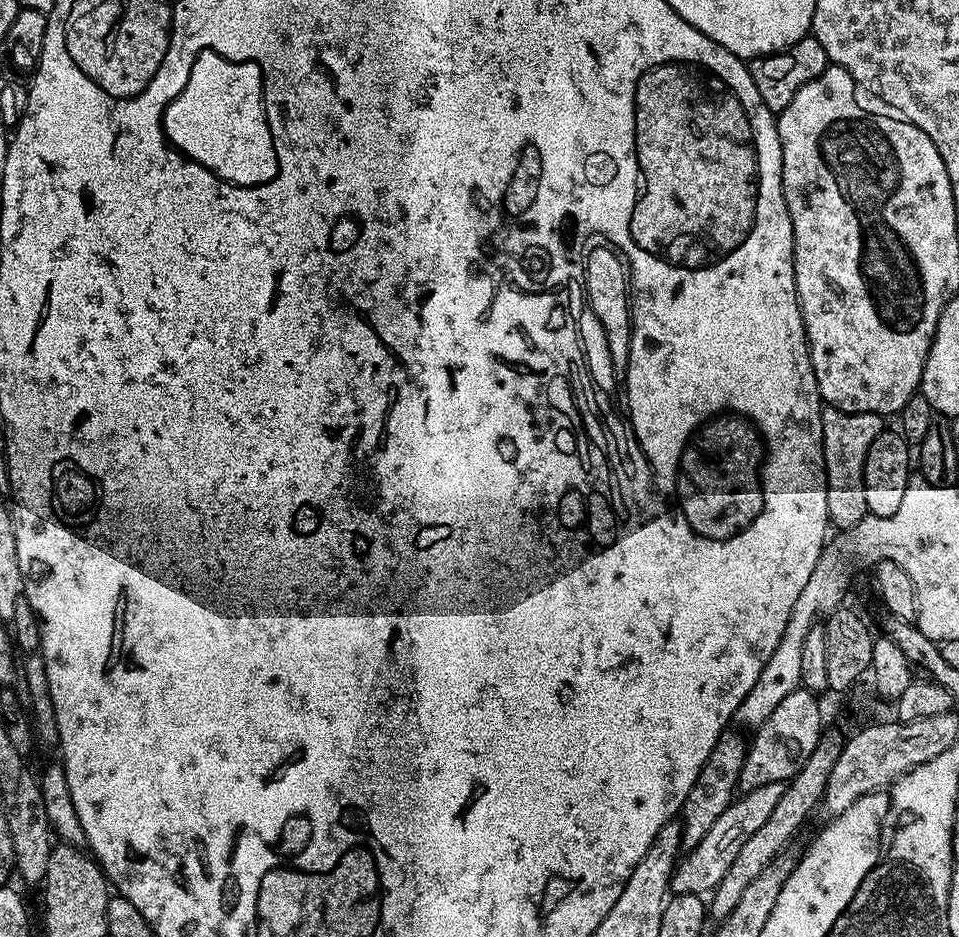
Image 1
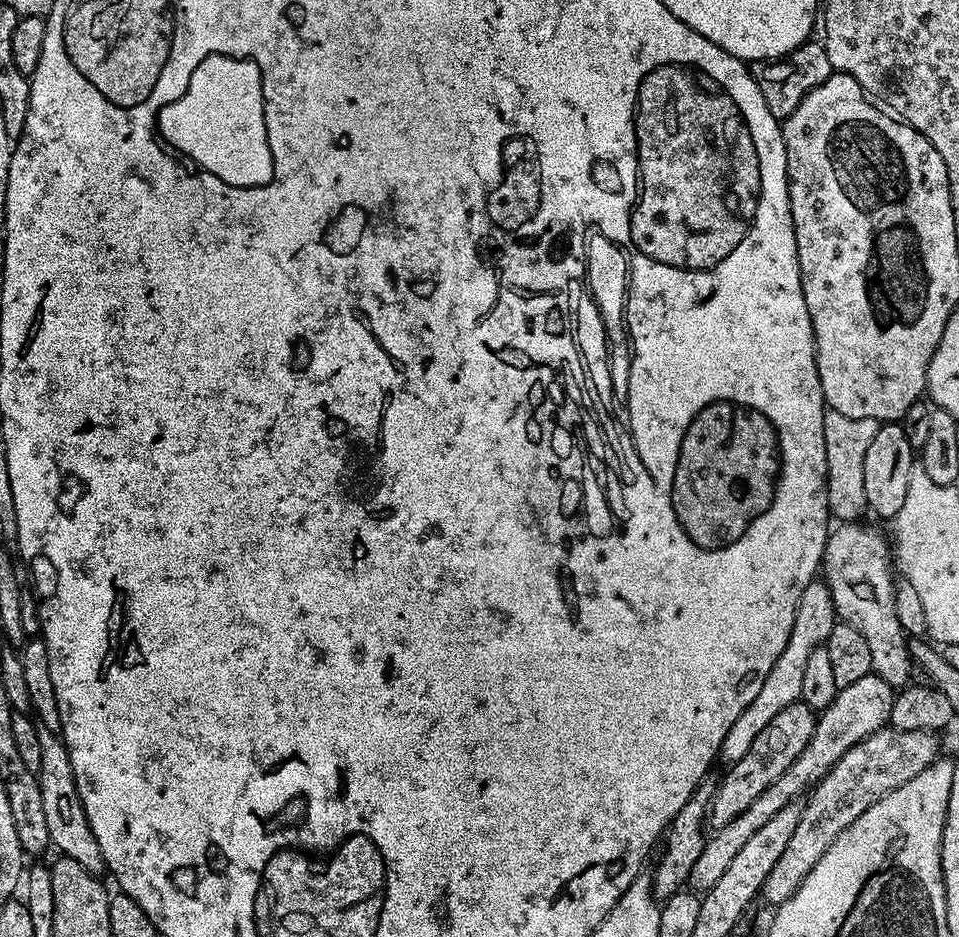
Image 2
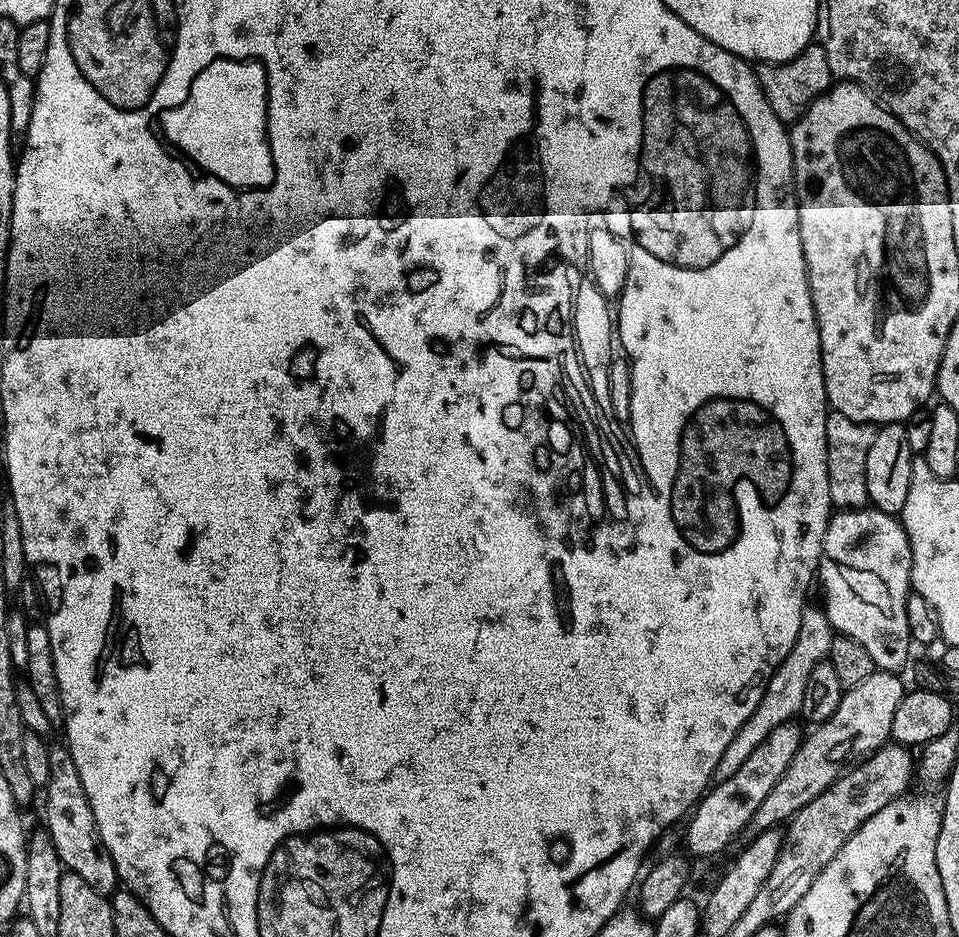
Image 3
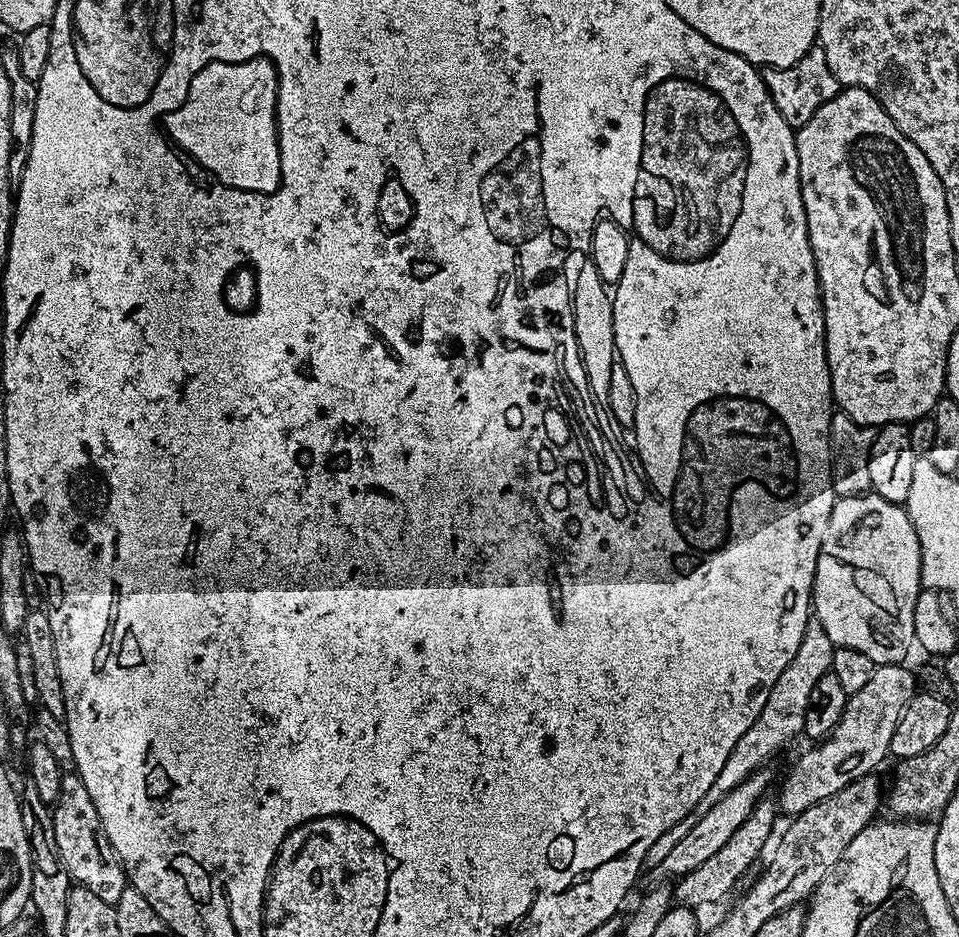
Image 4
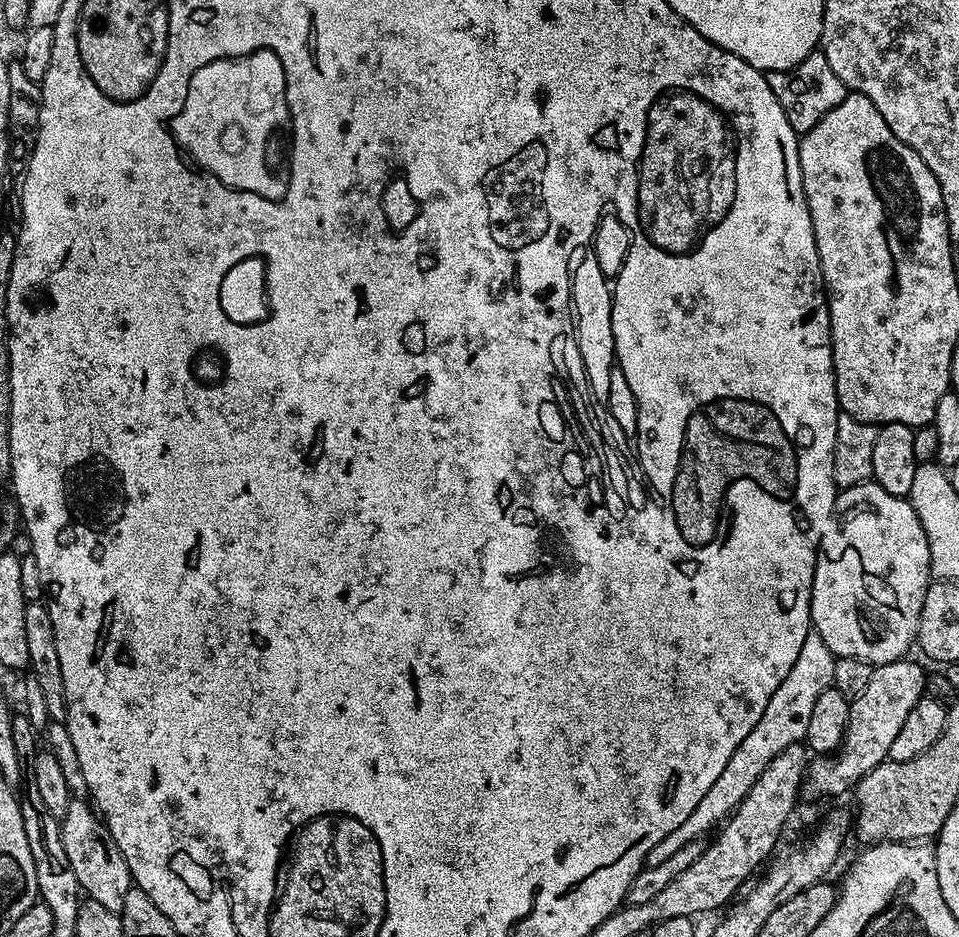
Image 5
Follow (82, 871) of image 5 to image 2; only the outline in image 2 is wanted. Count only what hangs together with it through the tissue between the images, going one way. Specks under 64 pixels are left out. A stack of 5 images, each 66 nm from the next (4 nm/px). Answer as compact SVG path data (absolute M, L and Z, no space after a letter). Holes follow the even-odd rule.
M46 726L40 728L38 746L42 746L42 766L35 774L42 790L42 814L46 817L46 830L50 830L49 845L57 848L60 856L74 858L82 870L93 874L103 873L102 846L98 846L98 838L94 838L94 830L90 830L90 818L86 818L82 798L78 798L78 782L74 782L74 766L70 766L67 746L57 733L51 732Z

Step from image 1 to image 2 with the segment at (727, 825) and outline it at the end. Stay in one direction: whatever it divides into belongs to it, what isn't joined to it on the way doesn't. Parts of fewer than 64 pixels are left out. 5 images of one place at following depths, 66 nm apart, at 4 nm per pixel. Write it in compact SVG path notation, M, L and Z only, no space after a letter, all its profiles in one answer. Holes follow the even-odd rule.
M875 674L858 678L858 682L839 689L834 702L830 702L830 706L826 706L823 712L817 715L814 734L806 750L802 750L802 754L794 758L790 770L786 770L782 778L770 782L770 786L766 786L762 794L758 794L758 798L754 798L754 802L750 802L750 806L746 806L746 810L742 810L742 814L738 814L738 818L730 822L730 826L715 829L705 839L702 854L698 857L698 862L694 862L694 870L690 870L687 887L700 894L708 892L710 886L714 886L714 882L718 882L718 878L726 874L726 869L729 868L731 860L738 855L738 850L742 850L746 841L766 822L770 822L770 818L774 818L774 814L778 814L782 806L799 801L811 792L816 783L835 766L838 758L842 758L842 754L850 750L850 746L870 738L870 734L889 723L888 715L893 699L894 689L881 676Z

